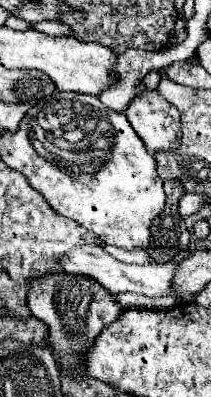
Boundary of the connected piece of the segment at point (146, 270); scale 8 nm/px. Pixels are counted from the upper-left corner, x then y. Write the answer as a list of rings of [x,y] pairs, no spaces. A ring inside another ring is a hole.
[[[77,246],[73,250],[69,250],[69,254],[65,254],[65,258],[61,258],[61,266],[65,272],[69,274],[85,274],[91,276],[93,280],[97,280],[105,290],[109,290],[111,294],[121,294],[121,292],[135,292],[135,294],[143,294],[143,296],[175,296],[180,298],[174,292],[171,292],[171,278],[173,272],[178,267],[177,264],[123,264],[119,260],[115,260],[113,256],[109,256],[103,248],[99,246]]]

